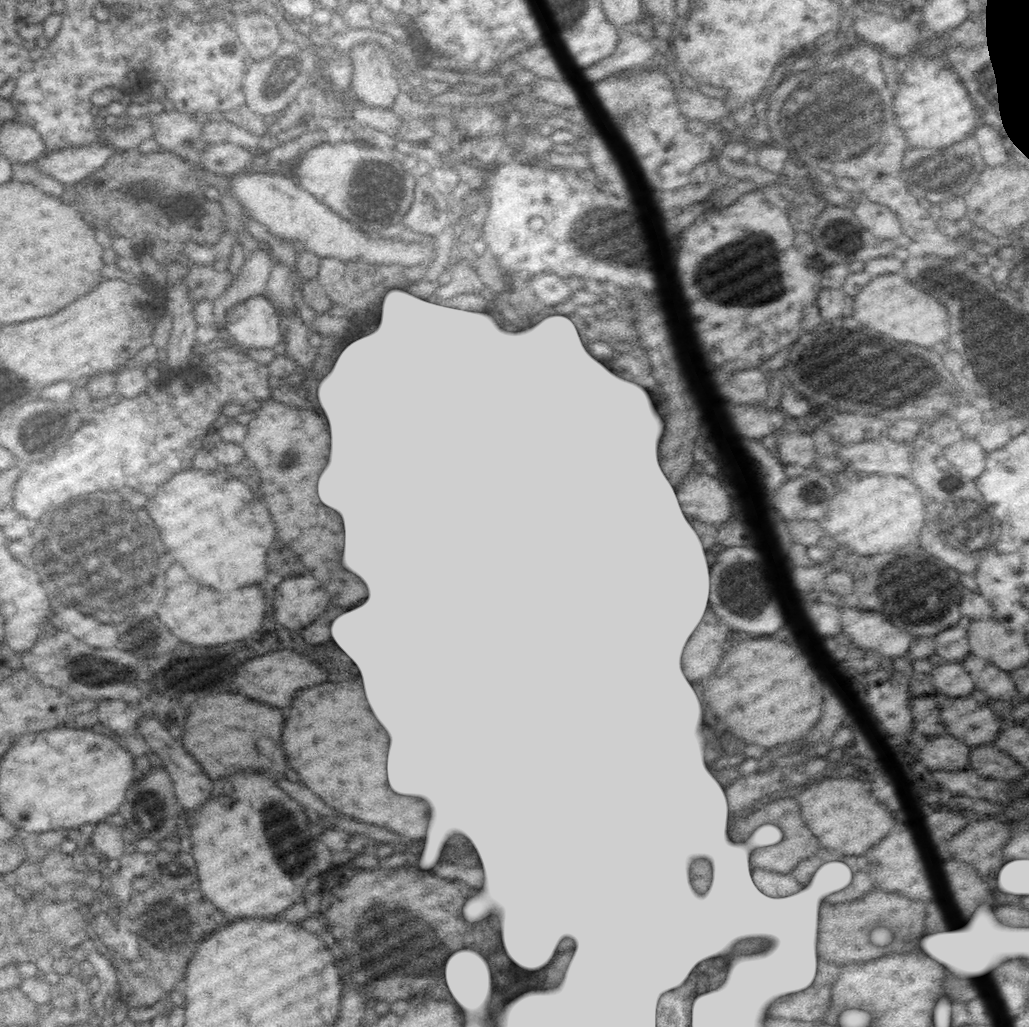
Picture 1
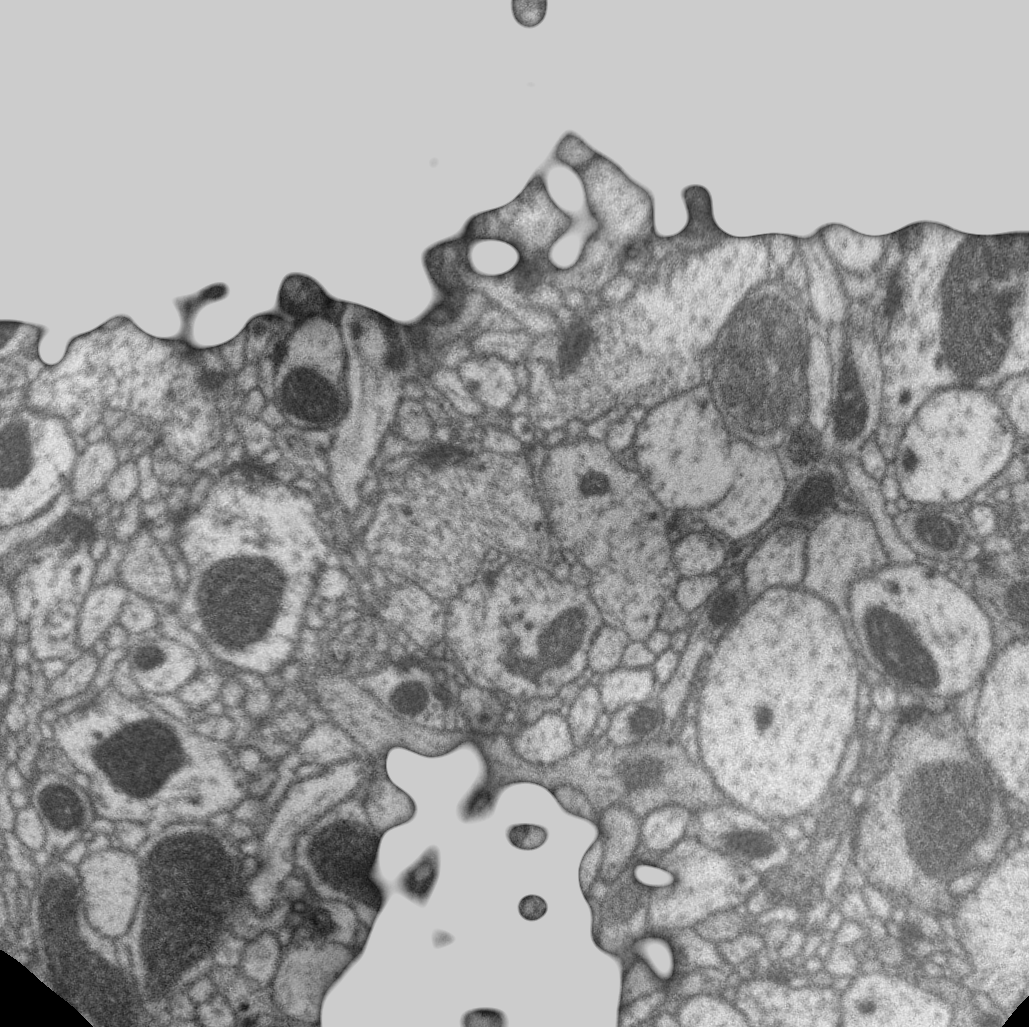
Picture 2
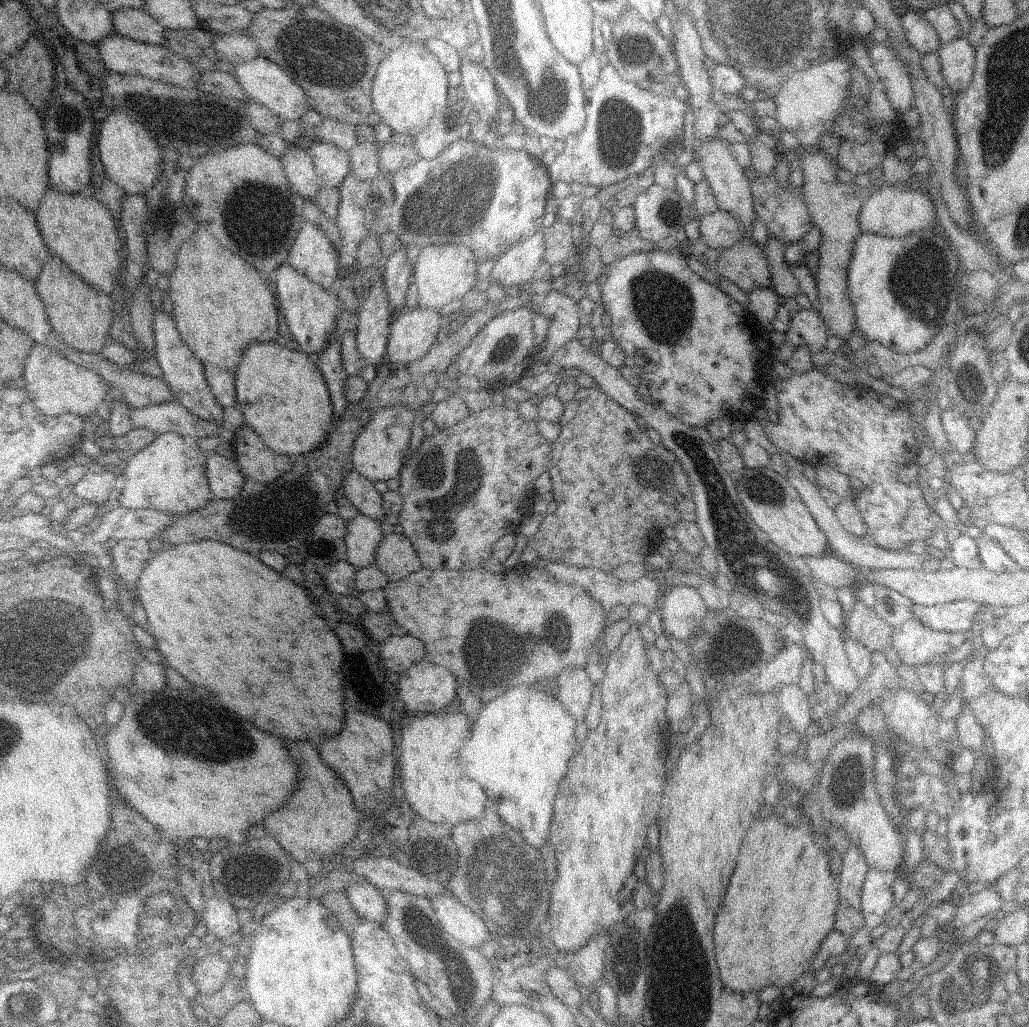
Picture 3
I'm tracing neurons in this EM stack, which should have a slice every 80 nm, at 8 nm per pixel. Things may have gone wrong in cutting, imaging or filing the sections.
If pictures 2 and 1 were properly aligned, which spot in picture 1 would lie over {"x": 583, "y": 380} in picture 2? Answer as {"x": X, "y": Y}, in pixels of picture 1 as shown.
{"x": 206, "y": 393}

